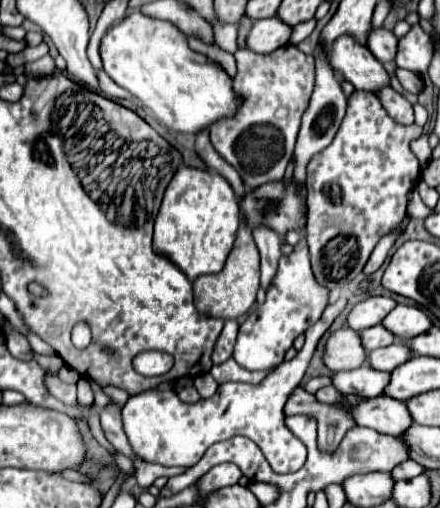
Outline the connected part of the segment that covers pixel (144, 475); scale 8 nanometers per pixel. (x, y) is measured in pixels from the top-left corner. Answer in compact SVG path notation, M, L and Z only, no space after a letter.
M133 457L131 461L133 461L133 467L135 467L135 479L139 481L141 487L153 485L153 481L157 477L172 477L187 470L187 468L183 467L163 467L163 465L157 465L157 463L147 463L147 461L139 459L139 457Z

